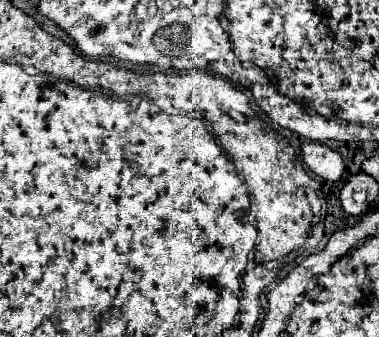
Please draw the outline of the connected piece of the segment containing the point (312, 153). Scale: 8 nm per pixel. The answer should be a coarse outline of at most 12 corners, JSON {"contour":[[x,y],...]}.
{"contour":[[305,142],[303,162],[327,182],[341,178],[345,164],[337,150]]}

